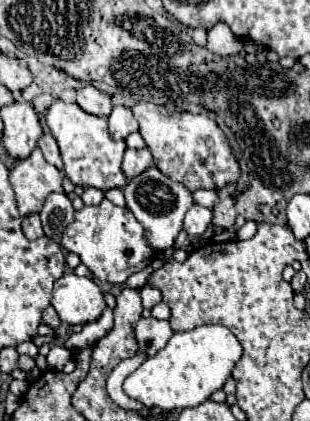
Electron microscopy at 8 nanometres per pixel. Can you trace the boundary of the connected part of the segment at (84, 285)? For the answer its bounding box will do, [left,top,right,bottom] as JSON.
[52,273,106,325]

